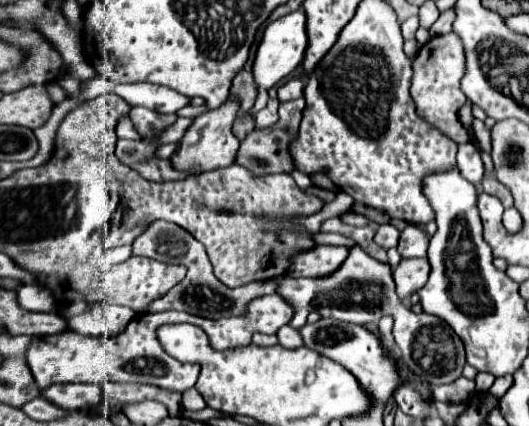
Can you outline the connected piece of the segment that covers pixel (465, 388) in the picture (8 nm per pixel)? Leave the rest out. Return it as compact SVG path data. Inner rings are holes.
M457 378L455 382L447 384L447 386L435 386L433 388L433 396L439 402L451 402L451 404L459 404L459 402L467 402L467 398L471 398L477 392L475 382L467 380L467 378Z

